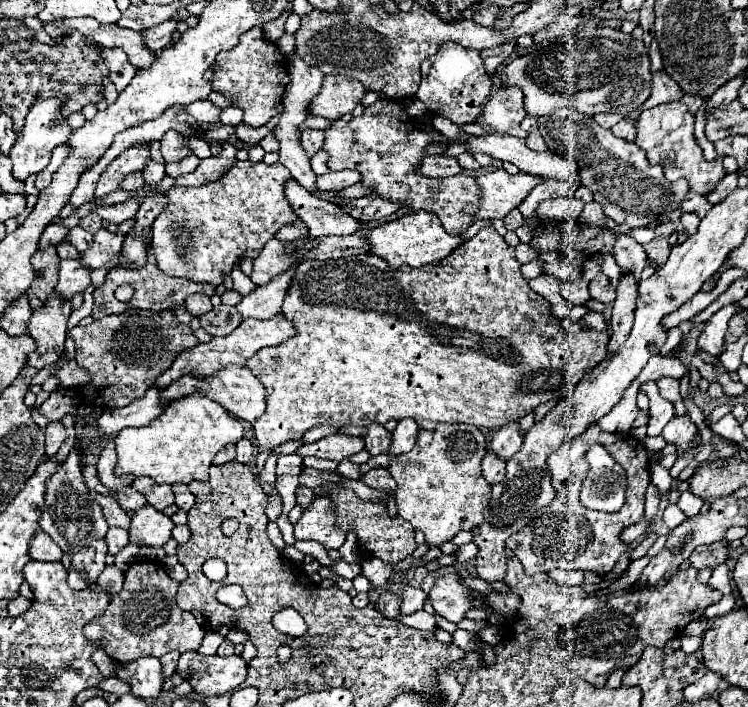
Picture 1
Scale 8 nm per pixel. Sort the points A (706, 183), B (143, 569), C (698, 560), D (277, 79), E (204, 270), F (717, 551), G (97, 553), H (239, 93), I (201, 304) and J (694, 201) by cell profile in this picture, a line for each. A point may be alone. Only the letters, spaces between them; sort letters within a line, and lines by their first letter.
A
B
C F
D H
E
G
I
J

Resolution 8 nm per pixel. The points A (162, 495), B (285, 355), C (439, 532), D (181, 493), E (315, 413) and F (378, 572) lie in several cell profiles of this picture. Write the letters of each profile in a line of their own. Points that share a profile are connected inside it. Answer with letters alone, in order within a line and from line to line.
A
B E
C
D
F

